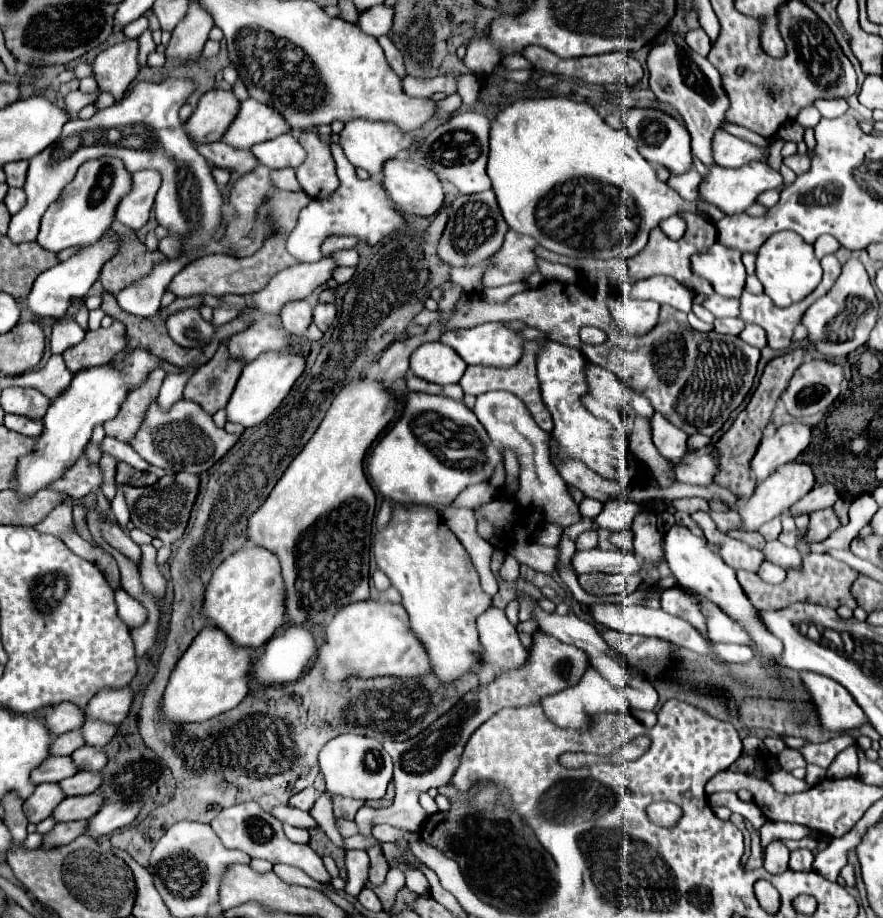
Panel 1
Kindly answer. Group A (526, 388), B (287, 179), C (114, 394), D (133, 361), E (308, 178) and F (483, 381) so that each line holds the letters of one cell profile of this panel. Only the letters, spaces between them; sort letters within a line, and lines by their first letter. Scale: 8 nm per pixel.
A F
B
C D
E

